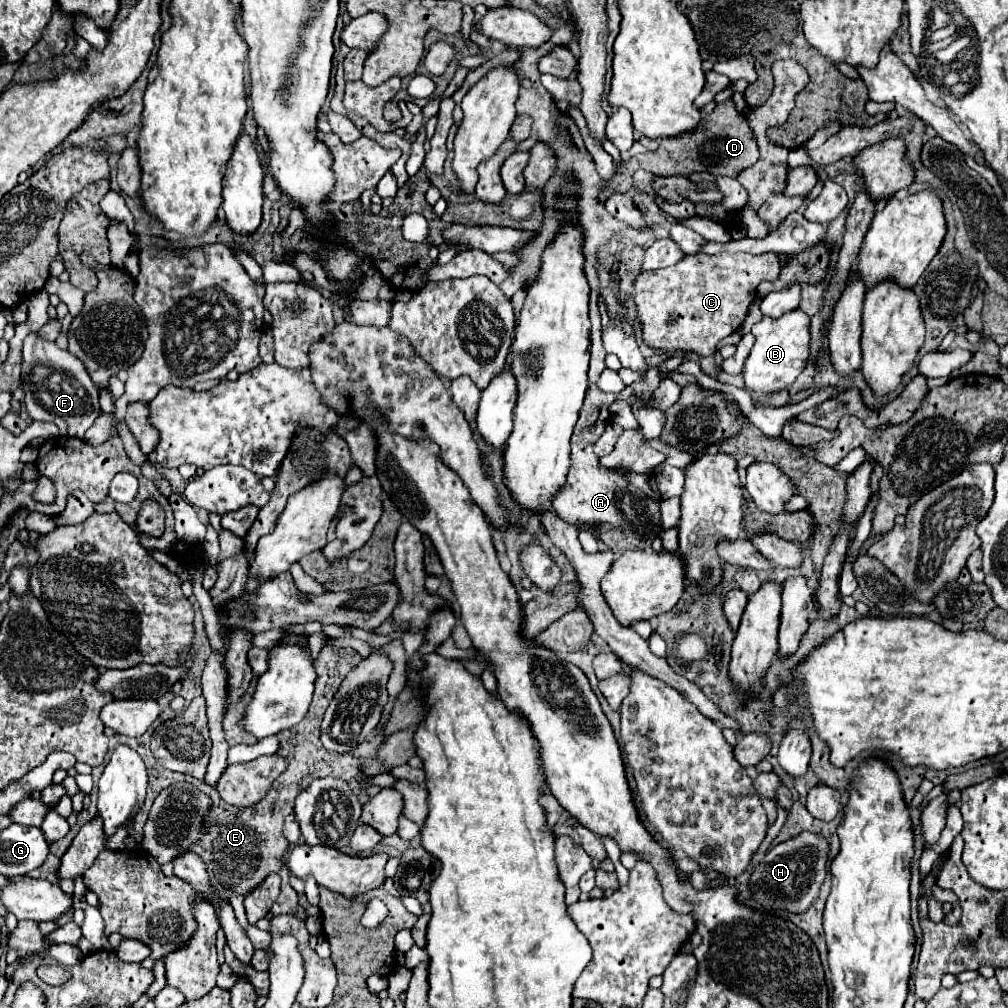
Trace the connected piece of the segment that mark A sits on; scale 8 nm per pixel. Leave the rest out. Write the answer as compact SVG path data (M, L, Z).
M669 358L649 370L649 382L639 380L631 386L625 386L625 390L619 394L605 394L599 388L591 388L587 392L585 404L579 412L579 420L575 424L575 432L571 438L571 468L567 474L567 484L553 500L553 510L563 522L575 526L577 530L587 530L587 528L593 528L599 524L609 524L611 530L599 532L597 538L613 552L651 550L651 542L657 536L661 536L661 532L663 532L659 500L649 498L643 490L637 490L637 486L633 486L629 480L623 478L623 474L632 472L630 468L619 467L614 472L599 464L595 458L595 452L593 452L593 444L595 444L597 436L603 434L603 430L611 418L609 406L615 400L627 400L629 404L633 404L637 400L647 402L663 379L662 374L677 370L681 364L682 359Z

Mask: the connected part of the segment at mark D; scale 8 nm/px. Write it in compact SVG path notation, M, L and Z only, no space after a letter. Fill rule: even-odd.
M725 100L715 108L713 114L709 114L707 120L701 120L701 126L693 134L681 134L681 138L663 138L659 142L657 152L643 152L617 164L613 178L603 182L601 194L597 198L599 202L603 202L615 192L629 192L629 180L633 172L639 168L649 168L649 172L655 172L659 176L673 176L673 174L687 176L693 172L711 172L713 176L737 178L737 174L753 166L757 158L759 158L757 138L749 128L747 118L741 112L737 112L733 100ZM643 162L647 162L649 166L645 166Z

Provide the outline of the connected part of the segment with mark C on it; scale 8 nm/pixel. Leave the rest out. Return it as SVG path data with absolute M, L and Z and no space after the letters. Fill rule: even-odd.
M775 252L767 254L687 254L681 262L661 270L649 270L635 280L635 302L643 322L643 340L659 352L693 352L701 356L715 354L715 346L733 334L745 320L745 314L755 300L757 284L775 280L781 272L781 262ZM675 316L675 322L669 318Z

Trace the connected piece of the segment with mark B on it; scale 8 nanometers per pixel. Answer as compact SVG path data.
M791 310L781 318L763 316L751 330L755 336L755 346L745 362L743 378L751 392L771 394L783 390L795 382L795 378L803 372L809 360L809 316L803 310Z

